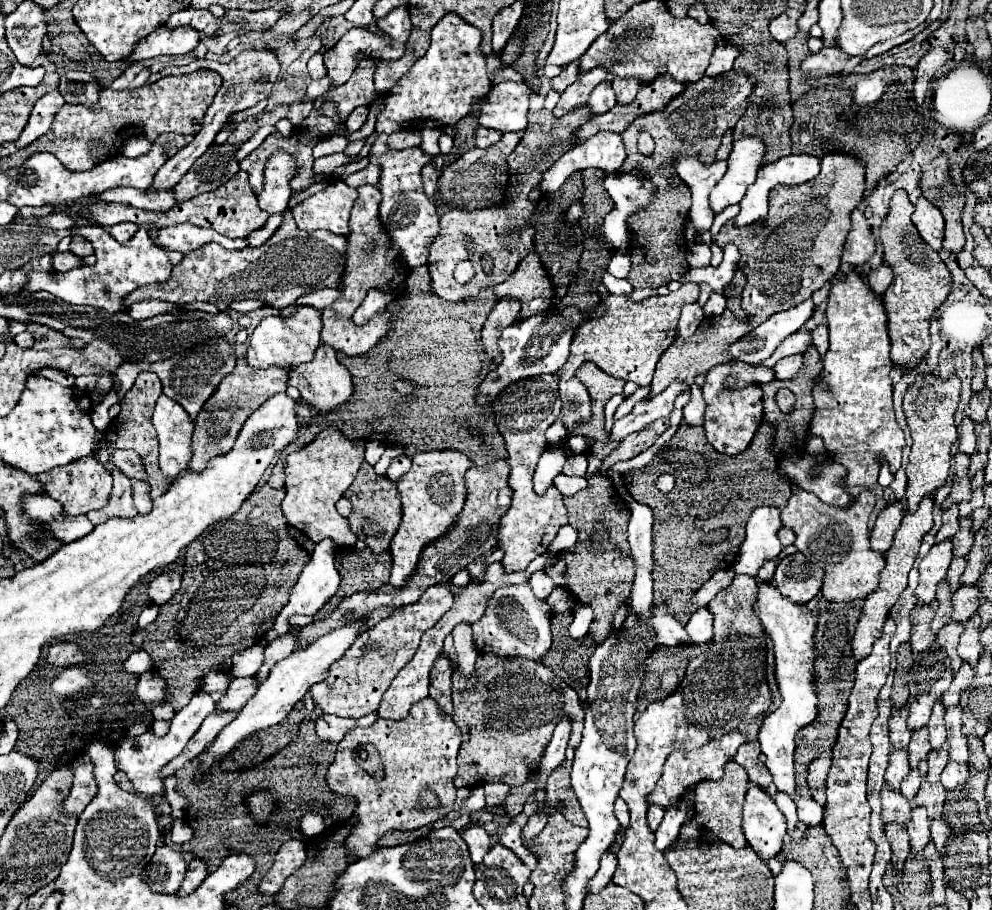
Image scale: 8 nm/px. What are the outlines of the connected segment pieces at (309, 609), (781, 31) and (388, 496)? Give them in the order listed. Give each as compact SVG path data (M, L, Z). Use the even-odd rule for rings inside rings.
M324 538L322 542L316 544L314 552L312 552L312 560L306 564L306 568L302 570L292 594L290 594L290 602L282 608L282 612L276 616L276 622L274 626L266 632L264 636L264 644L270 644L274 638L278 640L278 636L282 636L282 630L286 632L286 620L294 614L308 614L308 616L314 616L328 598L332 598L338 590L338 584L340 584L340 574L338 570L334 568L334 552L336 550L336 544L329 538Z
M788 8L788 10L782 12L778 18L774 18L774 20L770 22L770 34L774 36L774 40L786 42L786 40L794 38L794 34L798 32L796 20L798 20L800 14L802 14L800 10L790 10L790 8Z
M364 462L350 488L344 492L344 498L352 502L352 514L348 516L348 522L358 540L362 540L372 552L388 550L388 544L400 524L400 494L396 484L390 484L386 476L378 476L374 466Z

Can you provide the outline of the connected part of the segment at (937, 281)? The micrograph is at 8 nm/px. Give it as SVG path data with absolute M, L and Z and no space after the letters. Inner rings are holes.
M896 190L890 200L890 212L880 226L880 242L884 248L884 262L892 268L894 280L882 296L882 304L888 316L888 334L892 344L892 362L902 368L918 364L930 348L928 322L934 310L946 300L952 278L938 252L932 250L918 234L910 216L914 204L908 200L906 190Z

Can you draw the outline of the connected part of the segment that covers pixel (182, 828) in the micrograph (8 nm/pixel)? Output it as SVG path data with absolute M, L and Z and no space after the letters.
M182 818L174 820L172 830L170 830L170 838L172 838L172 844L174 844L174 846L182 846L183 844L186 844L186 842L192 840L192 837L192 828L190 828Z

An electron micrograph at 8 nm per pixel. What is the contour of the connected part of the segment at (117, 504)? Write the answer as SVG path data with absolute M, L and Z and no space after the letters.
M100 452L100 454L96 454L96 458L102 460L102 464L106 464L106 468L112 470L114 488L112 488L108 504L104 508L96 510L96 512L88 512L86 516L90 518L92 524L100 524L100 522L106 522L110 518L134 518L136 516L136 508L132 504L130 480L108 462L108 452Z

